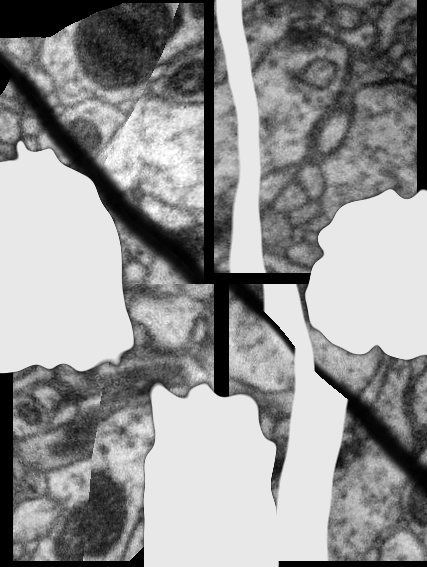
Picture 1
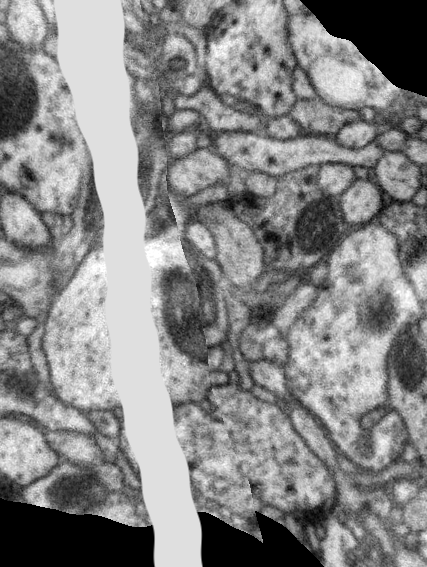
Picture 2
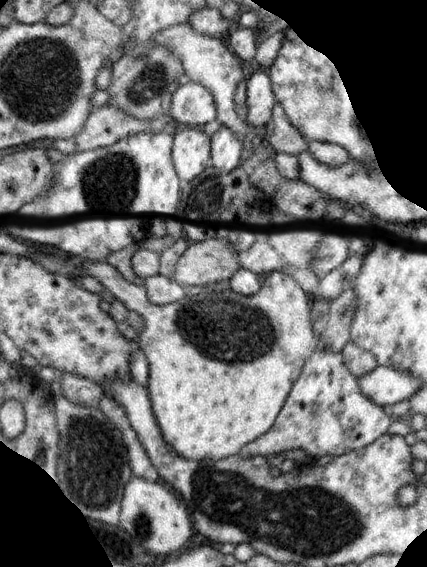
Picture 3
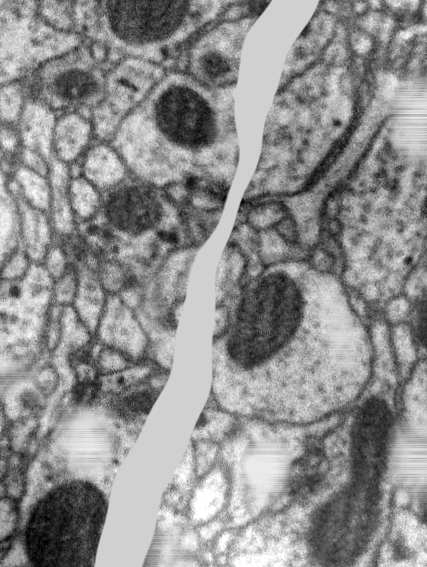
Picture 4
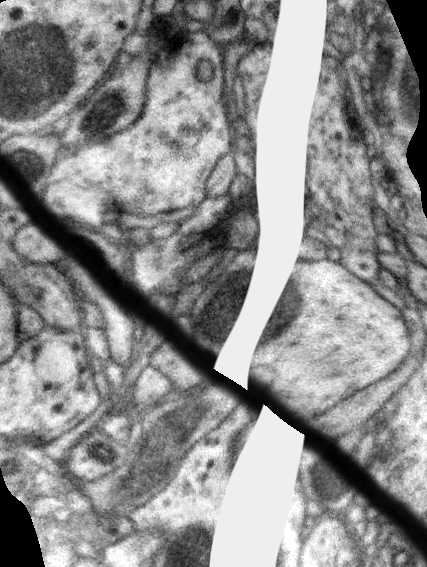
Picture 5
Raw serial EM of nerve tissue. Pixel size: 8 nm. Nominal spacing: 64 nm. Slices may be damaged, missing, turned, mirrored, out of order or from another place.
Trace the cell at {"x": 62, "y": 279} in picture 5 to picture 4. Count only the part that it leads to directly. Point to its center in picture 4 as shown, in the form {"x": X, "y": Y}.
{"x": 40, "y": 232}

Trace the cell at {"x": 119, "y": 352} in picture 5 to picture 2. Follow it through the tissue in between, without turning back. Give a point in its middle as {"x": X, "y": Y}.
{"x": 256, "y": 154}

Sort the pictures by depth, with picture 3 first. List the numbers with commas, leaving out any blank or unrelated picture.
3, 4, 2, 1, 5

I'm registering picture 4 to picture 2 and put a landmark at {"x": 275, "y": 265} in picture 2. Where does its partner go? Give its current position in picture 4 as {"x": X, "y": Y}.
{"x": 182, "y": 237}

